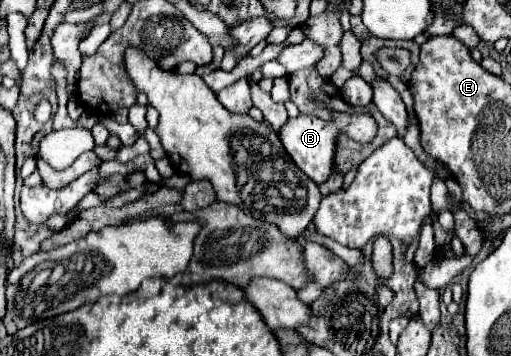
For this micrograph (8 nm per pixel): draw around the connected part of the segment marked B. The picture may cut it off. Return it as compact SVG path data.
M300 114L298 118L288 120L288 124L284 124L284 130L280 130L280 140L282 140L286 152L292 156L296 166L308 178L312 178L318 186L324 184L332 174L338 136L340 136L340 130L334 126L334 122L324 122L322 118L304 116L304 114Z

